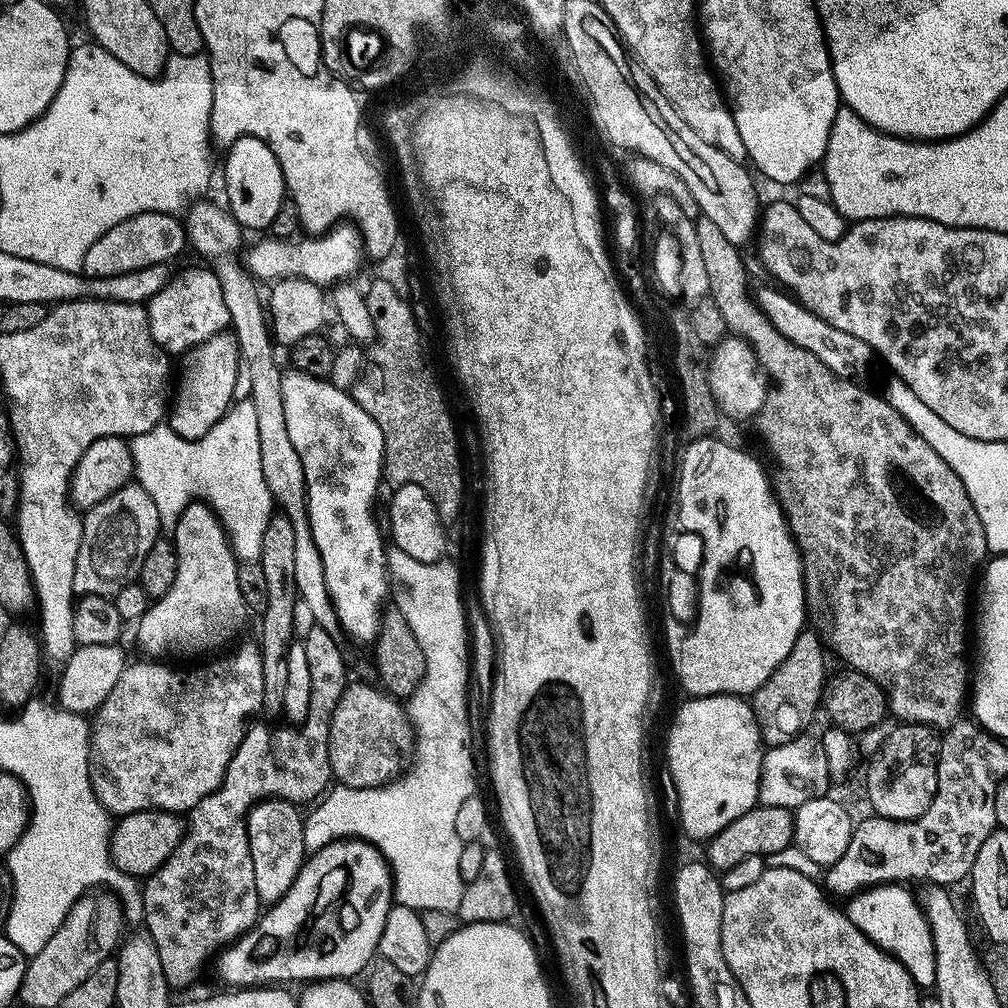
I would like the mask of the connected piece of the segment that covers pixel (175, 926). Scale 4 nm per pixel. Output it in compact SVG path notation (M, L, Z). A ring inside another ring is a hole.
M319 627L302 640L308 680L312 683L312 713L308 721L300 729L280 728L277 732L271 732L264 724L253 723L228 767L223 786L214 795L202 798L202 802L187 813L186 831L178 850L174 850L172 857L153 876L147 877L143 885L143 923L148 924L147 935L158 946L158 954L162 954L162 970L166 970L168 984L174 990L190 987L203 974L208 959L210 964L217 953L235 944L260 922L262 905L258 882L254 882L254 858L248 837L248 816L253 808L266 800L288 800L297 806L311 805L333 787L330 758L332 715L350 683L344 652L338 641L335 635Z

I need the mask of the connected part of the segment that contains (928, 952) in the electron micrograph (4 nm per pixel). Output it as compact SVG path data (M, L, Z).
M881 884L879 888L867 889L847 901L846 915L866 938L870 938L883 952L889 952L906 970L910 970L910 978L922 990L932 990L936 986L936 951L934 950L934 934L930 930L930 922L926 918L921 901L911 896L907 887L899 884Z

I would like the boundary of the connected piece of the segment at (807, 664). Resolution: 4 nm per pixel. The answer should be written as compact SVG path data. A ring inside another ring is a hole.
M812 628L805 629L795 643L791 656L760 687L752 698L760 735L768 748L777 748L794 741L808 730L816 716L816 708L823 705L828 684L826 654L819 636Z

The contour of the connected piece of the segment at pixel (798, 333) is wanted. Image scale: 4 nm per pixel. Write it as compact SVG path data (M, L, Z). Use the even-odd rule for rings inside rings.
M774 286L771 287L760 290L758 288L755 291L754 299L783 337L809 351L810 354L814 354L836 376L849 379L851 375L853 377L864 376L869 372L873 362L876 362L876 355L872 347L866 345L866 342L860 338L856 338L852 334L845 334L837 327L830 326L824 319L818 318L785 291Z

